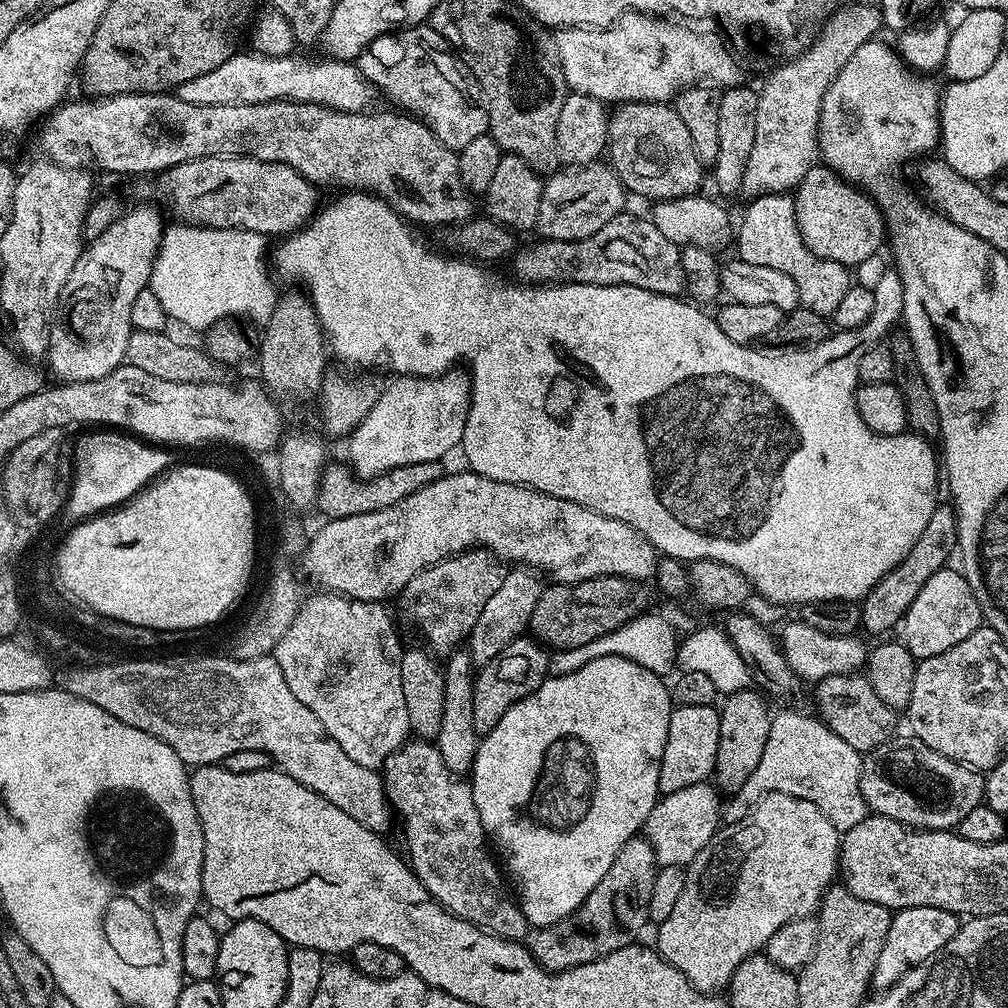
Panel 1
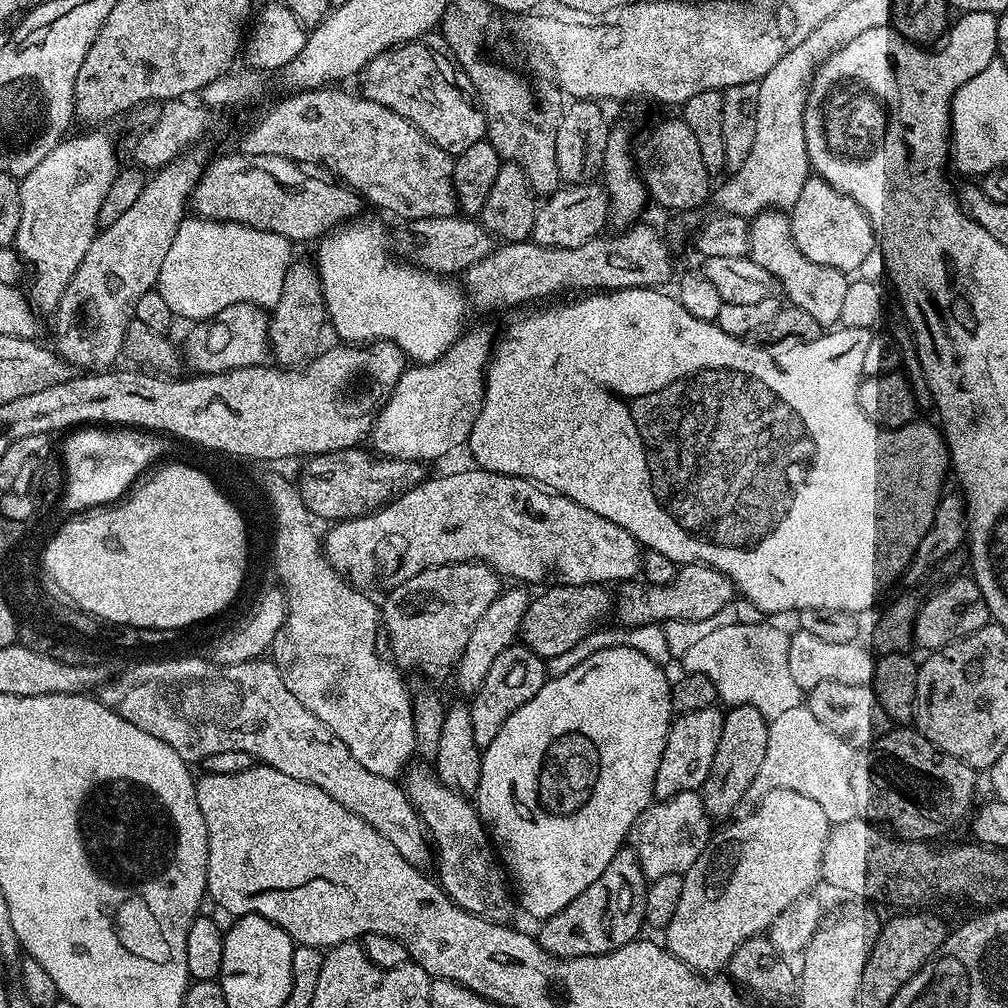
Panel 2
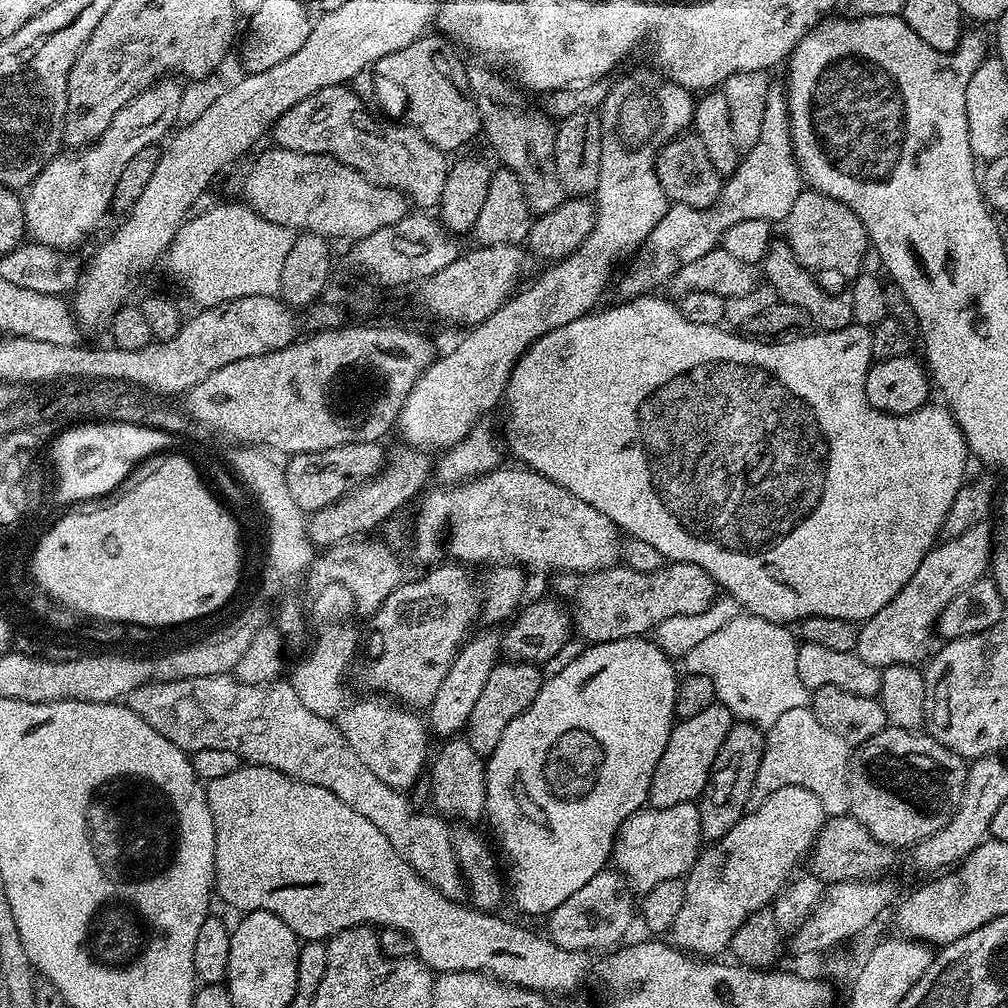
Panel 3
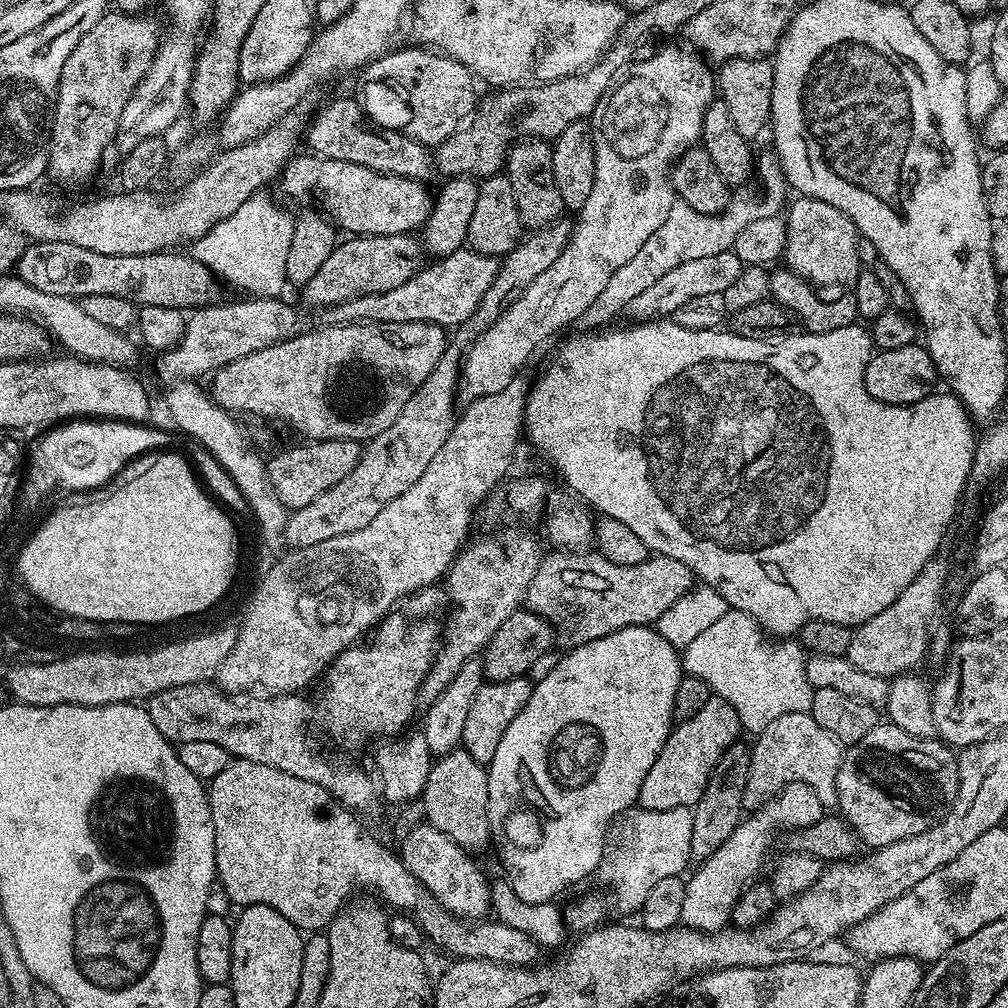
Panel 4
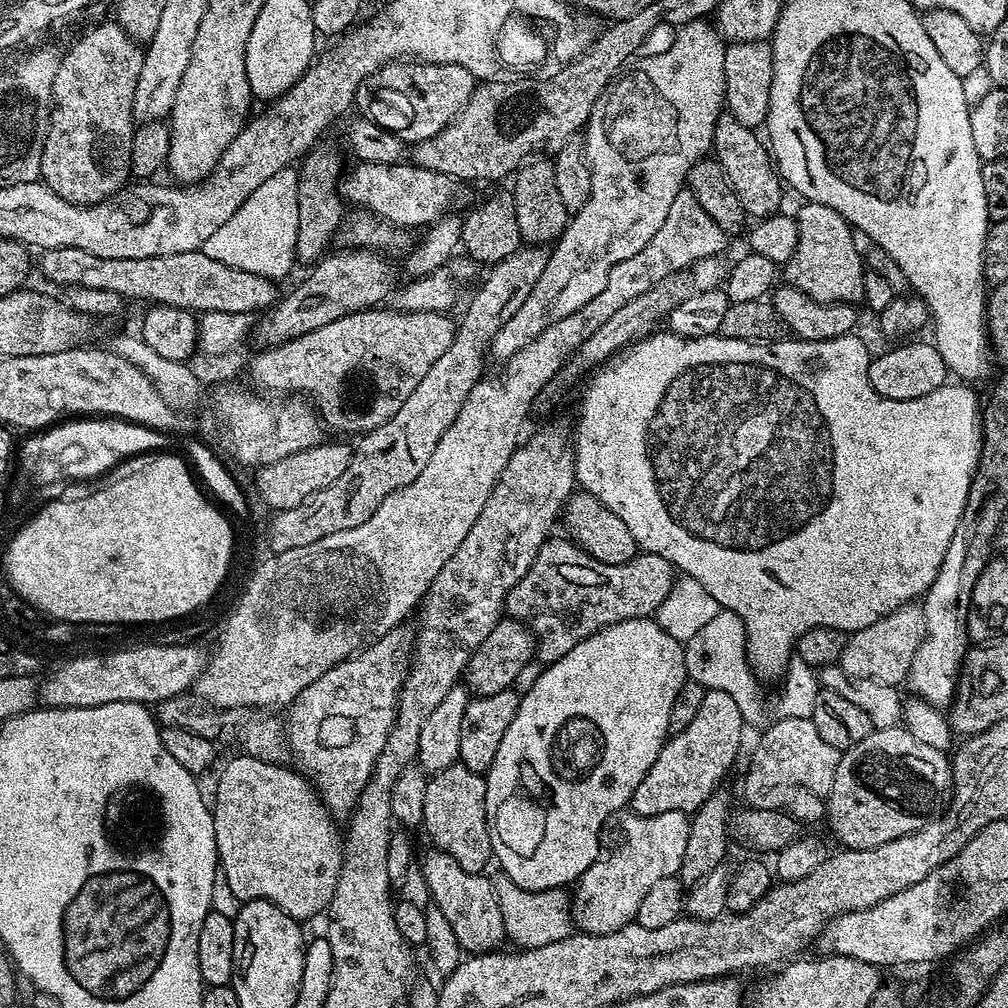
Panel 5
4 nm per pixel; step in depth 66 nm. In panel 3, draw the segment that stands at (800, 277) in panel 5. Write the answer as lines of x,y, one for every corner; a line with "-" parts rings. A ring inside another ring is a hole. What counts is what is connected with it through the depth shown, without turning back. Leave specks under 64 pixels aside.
802,190
791,207
789,216
782,221
782,228
786,235
786,242
790,250
794,250
794,258
804,268
820,272
837,272
840,276
855,278
860,275
864,267
864,256
869,250
868,235
854,210
834,198
830,198
821,192

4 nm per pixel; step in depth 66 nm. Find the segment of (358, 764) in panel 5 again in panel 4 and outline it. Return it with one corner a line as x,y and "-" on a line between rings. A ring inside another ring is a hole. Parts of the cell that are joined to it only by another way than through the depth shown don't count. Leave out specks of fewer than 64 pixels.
433,586
430,588
423,588
417,592
411,592
410,595
403,597
400,603
376,625
374,631
371,633
370,640
374,643
369,648
360,648
364,646
353,646
347,648
342,654
338,654
338,658
328,665
326,671
323,673
322,681
324,680
324,689
320,692
320,720
324,723
324,728
337,740
340,744
364,744
371,736
380,736
384,738
401,733
404,727
412,720
412,714
418,709
418,701
420,699
420,687
426,678
426,674
432,669
432,664
436,660
436,653
440,650
442,643
442,621
446,616
446,609
449,607
450,601
447,591
443,587

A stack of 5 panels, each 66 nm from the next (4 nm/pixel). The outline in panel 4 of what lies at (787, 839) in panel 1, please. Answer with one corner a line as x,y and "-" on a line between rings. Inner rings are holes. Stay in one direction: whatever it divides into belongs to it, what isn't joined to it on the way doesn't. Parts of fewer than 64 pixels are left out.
790,782
769,804
745,815
734,834
730,834
730,838
726,838
726,842
722,842
722,846
710,854
710,858
697,863
696,873
687,877
680,924
693,928
695,932
719,932
729,927
738,898
751,884
761,879
764,860
760,857
760,844
770,843
779,832
787,834
810,826
824,815
826,809
822,802
818,802
818,794
814,794
806,782

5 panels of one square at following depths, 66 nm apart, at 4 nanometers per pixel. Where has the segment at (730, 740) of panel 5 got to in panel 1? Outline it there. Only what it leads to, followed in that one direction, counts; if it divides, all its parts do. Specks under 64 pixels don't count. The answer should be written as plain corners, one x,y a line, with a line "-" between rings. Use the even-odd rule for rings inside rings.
713,705
673,707
666,750
662,750
662,762
658,770
658,786
661,793
705,783
715,773
719,725
720,714

